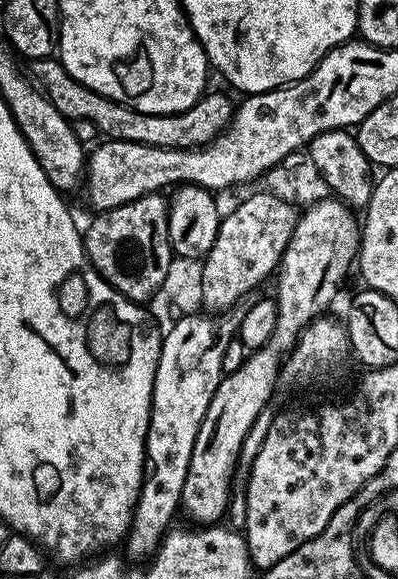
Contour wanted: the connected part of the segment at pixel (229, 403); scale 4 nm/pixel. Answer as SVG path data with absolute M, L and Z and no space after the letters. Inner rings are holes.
M335 197L319 199L309 204L299 214L298 224L288 241L286 251L282 254L281 264L276 272L278 279L278 316L276 329L266 346L257 348L249 354L235 372L223 374L220 385L212 397L212 405L208 405L208 413L204 413L204 421L200 425L200 433L196 433L196 445L192 445L192 461L188 461L188 477L184 477L181 510L198 525L214 525L226 511L230 503L230 478L234 475L234 467L239 464L245 438L258 418L264 415L265 407L269 405L274 395L274 386L280 383L280 368L284 356L293 351L302 332L312 320L325 316L330 302L338 295L338 286L346 279L346 274L352 271L356 263L358 245L360 242L360 223L355 212Z

